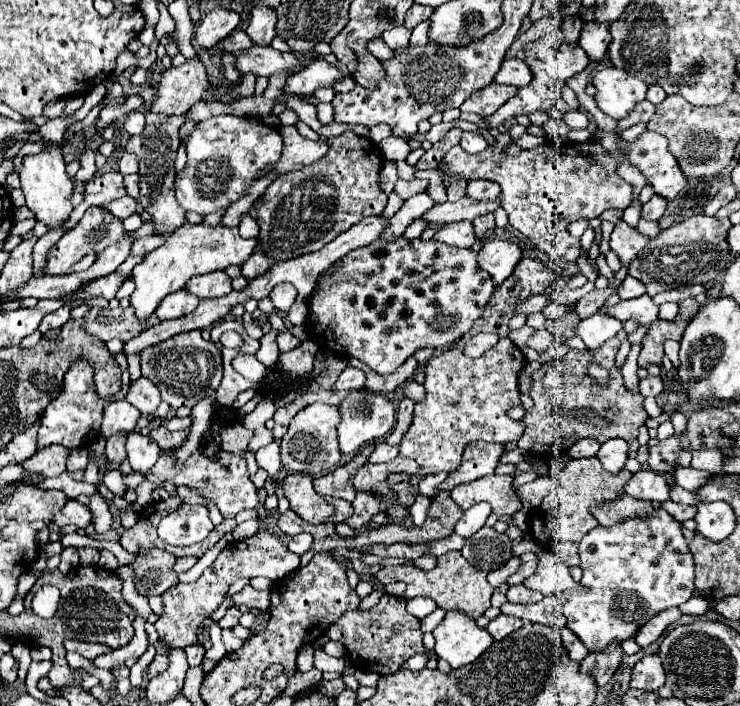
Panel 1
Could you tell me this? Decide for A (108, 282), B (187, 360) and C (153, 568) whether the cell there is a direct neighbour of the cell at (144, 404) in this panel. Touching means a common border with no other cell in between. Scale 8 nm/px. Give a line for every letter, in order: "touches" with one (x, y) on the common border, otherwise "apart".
A: apart
B: touches (154, 385)
C: apart

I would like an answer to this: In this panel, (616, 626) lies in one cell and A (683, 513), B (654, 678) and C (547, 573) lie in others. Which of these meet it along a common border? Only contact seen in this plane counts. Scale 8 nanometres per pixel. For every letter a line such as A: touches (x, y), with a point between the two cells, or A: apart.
A: touches (670, 515)
B: apart
C: touches (570, 589)

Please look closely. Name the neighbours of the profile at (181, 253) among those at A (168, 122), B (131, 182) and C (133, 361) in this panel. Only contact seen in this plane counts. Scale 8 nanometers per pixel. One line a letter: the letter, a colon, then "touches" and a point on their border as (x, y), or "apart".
A: touches (176, 229)
B: apart
C: apart

